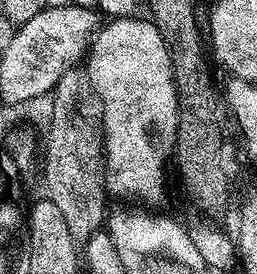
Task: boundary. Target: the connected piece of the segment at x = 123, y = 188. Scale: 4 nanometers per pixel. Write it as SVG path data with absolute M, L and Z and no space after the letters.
M114 18L107 28L97 29L84 60L84 71L90 79L102 117L101 143L104 145L104 187L107 193L111 197L131 200L134 203L131 205L154 210L158 204L154 196L160 195L166 184L166 163L171 163L174 155L178 129L178 91L174 85L176 70L152 19L134 19Z

